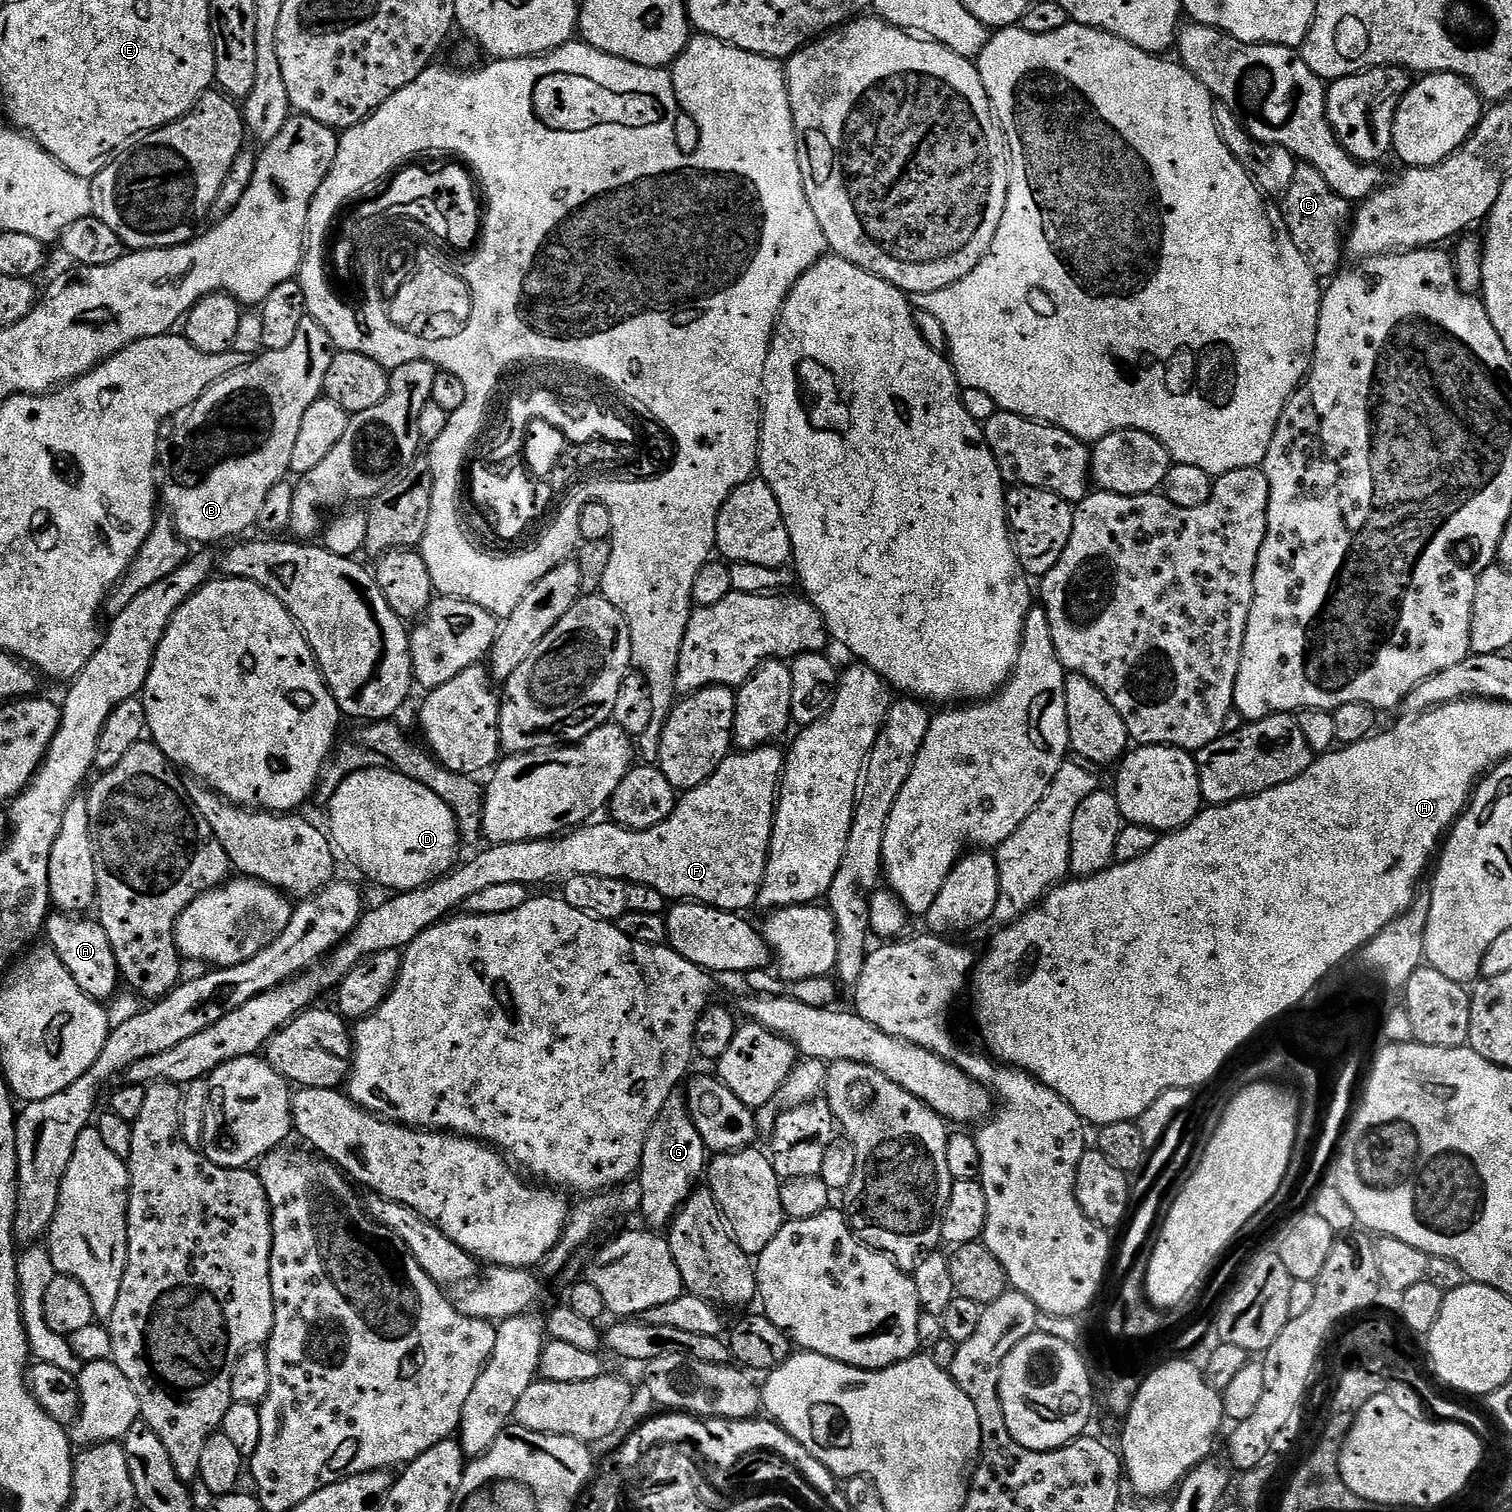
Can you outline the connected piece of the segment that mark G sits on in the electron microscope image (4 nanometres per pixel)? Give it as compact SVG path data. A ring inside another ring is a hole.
M673 1094L653 1120L640 1159L638 1179L642 1186L642 1200L638 1212L640 1216L644 1215L648 1223L645 1225L660 1230L660 1227L663 1229L671 1221L697 1187L696 1179L705 1175L704 1156L706 1149L694 1122L688 1116L685 1097Z

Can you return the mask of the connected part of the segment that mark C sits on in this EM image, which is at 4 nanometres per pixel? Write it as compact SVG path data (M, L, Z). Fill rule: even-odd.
M1307 166L1296 167L1292 181L1283 190L1279 199L1281 199L1279 219L1282 221L1283 231L1288 233L1294 246L1298 246L1302 258L1306 258L1306 262L1317 274L1335 273L1336 263L1340 260L1339 248L1342 248L1342 232L1339 232L1336 227L1343 222L1344 215L1346 215L1345 220L1349 215L1349 201L1342 199L1334 190L1330 190L1326 178L1322 178L1322 174L1318 174L1316 168Z

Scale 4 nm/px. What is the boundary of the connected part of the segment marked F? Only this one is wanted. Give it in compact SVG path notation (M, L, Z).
M765 746L763 748L754 748L751 750L740 750L735 754L729 754L727 758L718 766L716 773L711 776L706 782L702 782L697 788L689 788L679 797L676 809L670 813L669 816L662 822L658 822L658 826L647 828L641 832L636 832L633 828L624 828L621 824L615 822L607 822L608 824L592 824L596 822L588 822L583 826L573 827L571 830L565 831L563 834L557 835L555 838L545 838L542 840L523 840L522 842L506 842L505 844L494 844L485 847L485 852L480 852L477 856L472 856L468 861L457 863L451 872L446 872L442 876L431 880L429 884L423 884L421 888L415 888L409 892L402 892L393 895L393 900L388 900L385 904L380 904L377 908L370 907L363 913L360 920L357 922L352 932L345 937L343 941L337 944L327 955L323 957L315 966L309 967L307 970L287 979L283 984L276 988L266 990L262 994L258 994L254 998L250 998L250 1002L246 1002L242 1006L238 1006L238 1010L230 1010L230 1014L226 1014L226 1018L218 1018L218 1022L214 1022L214 1026L210 1026L206 1030L202 1030L198 1034L194 1034L194 1038L186 1038L186 1042L178 1042L178 1046L170 1046L170 1050L166 1050L162 1054L154 1054L150 1058L142 1058L138 1062L134 1062L130 1067L124 1069L122 1073L122 1080L124 1084L143 1084L145 1086L157 1082L165 1084L175 1084L177 1086L185 1086L184 1084L192 1084L195 1080L203 1081L215 1068L222 1066L226 1062L230 1062L234 1058L242 1058L243 1056L255 1056L265 1047L269 1037L273 1035L279 1028L283 1028L285 1024L293 1020L299 1012L304 1011L305 1008L315 1005L316 1000L323 994L327 988L335 989L346 975L359 960L363 960L365 956L369 956L374 952L381 952L382 950L390 950L395 948L403 950L408 947L408 943L416 938L418 934L425 932L431 924L438 924L445 919L450 913L453 913L460 905L463 905L464 900L470 894L476 894L478 890L486 890L486 886L499 886L505 882L518 882L519 884L526 884L535 886L535 884L544 884L547 880L552 880L555 876L559 878L567 878L570 876L577 876L578 874L590 874L591 876L605 876L606 878L618 878L619 880L629 880L635 884L645 884L654 890L658 890L664 896L665 901L668 902L695 902L698 904L708 904L712 908L721 908L723 912L738 912L743 913L744 908L748 908L751 904L757 903L760 894L760 883L764 877L764 867L768 861L768 847L770 846L770 838L772 837L772 818L776 815L776 798L778 795L778 785L780 783L780 773L784 771L784 757L783 751L779 752L776 746Z

